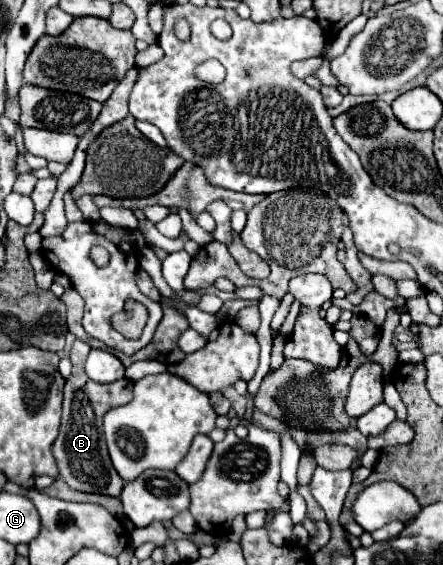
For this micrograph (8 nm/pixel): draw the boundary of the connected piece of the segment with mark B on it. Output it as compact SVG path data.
M79 339L71 347L73 373L65 381L65 389L63 389L63 419L61 419L59 435L53 443L53 457L55 457L57 469L59 469L59 477L71 489L119 497L119 493L123 489L123 479L111 465L107 445L103 441L103 415L109 409L131 401L133 383L127 379L119 379L119 381L107 383L107 385L91 381L83 369L89 351L91 351L91 347Z

